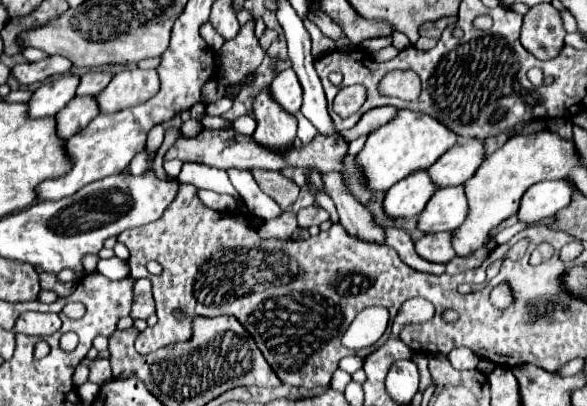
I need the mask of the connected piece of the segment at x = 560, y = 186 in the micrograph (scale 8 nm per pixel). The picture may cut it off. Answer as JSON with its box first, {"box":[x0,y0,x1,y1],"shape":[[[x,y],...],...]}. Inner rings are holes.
{"box":[517,181,571,225],"shape":[[[543,181],[529,187],[517,211],[519,223],[531,225],[545,217],[553,217],[571,201],[571,185],[565,181]]]}

